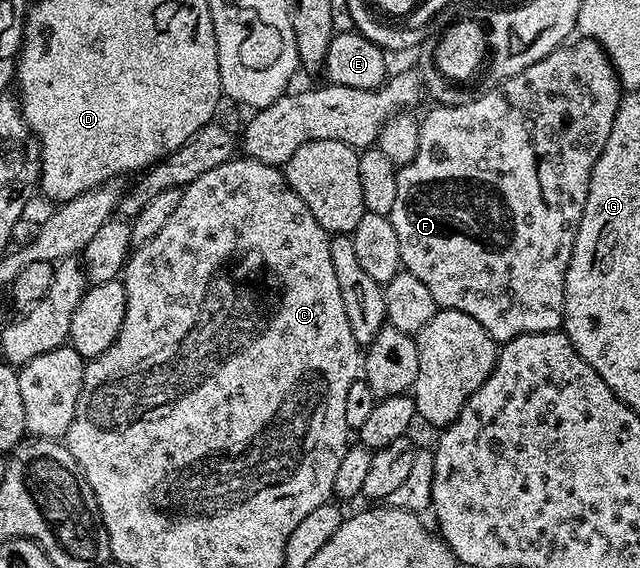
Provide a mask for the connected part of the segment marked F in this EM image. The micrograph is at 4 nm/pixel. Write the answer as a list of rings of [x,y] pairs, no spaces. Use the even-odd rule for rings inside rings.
[[[577,39],[574,45],[571,44],[561,45],[513,78],[487,88],[489,90],[482,97],[474,96],[462,105],[439,105],[430,108],[430,113],[420,118],[419,151],[415,159],[400,166],[397,171],[399,192],[395,195],[395,207],[391,207],[388,218],[395,227],[395,235],[399,235],[402,266],[427,286],[427,291],[431,291],[431,299],[435,299],[438,307],[471,315],[471,319],[479,322],[498,343],[510,341],[519,335],[552,333],[562,328],[565,320],[565,276],[575,247],[575,235],[583,219],[583,207],[587,203],[593,165],[599,155],[603,155],[603,147],[607,147],[607,135],[611,135],[611,123],[615,123],[615,115],[619,111],[623,96],[621,80],[617,77],[613,64],[609,62],[603,46],[588,39]]]

